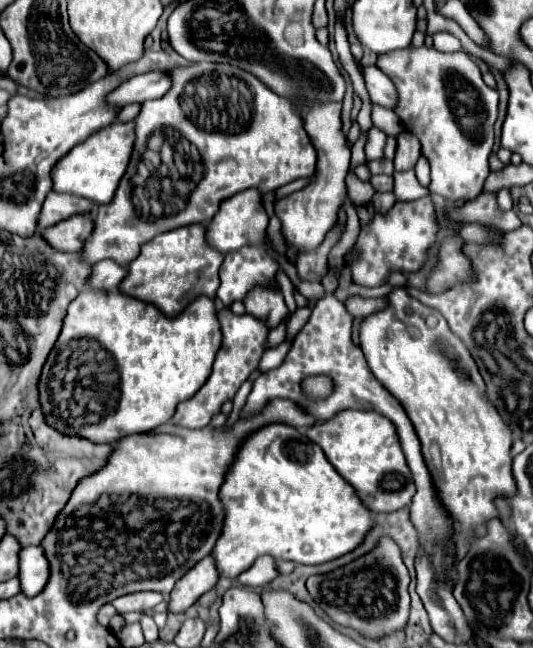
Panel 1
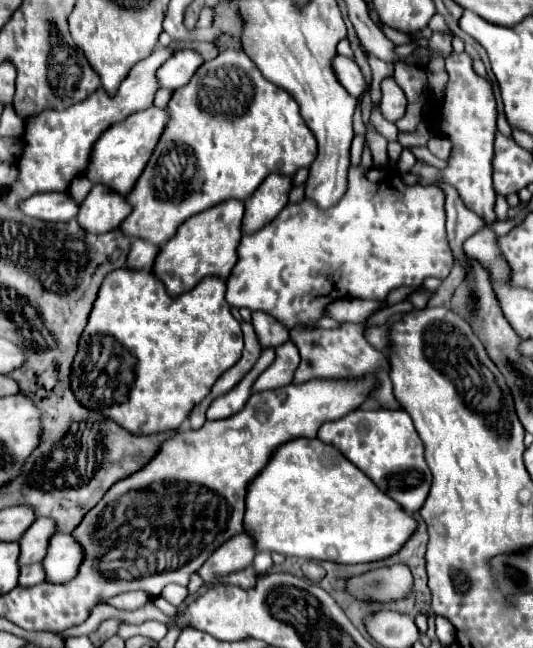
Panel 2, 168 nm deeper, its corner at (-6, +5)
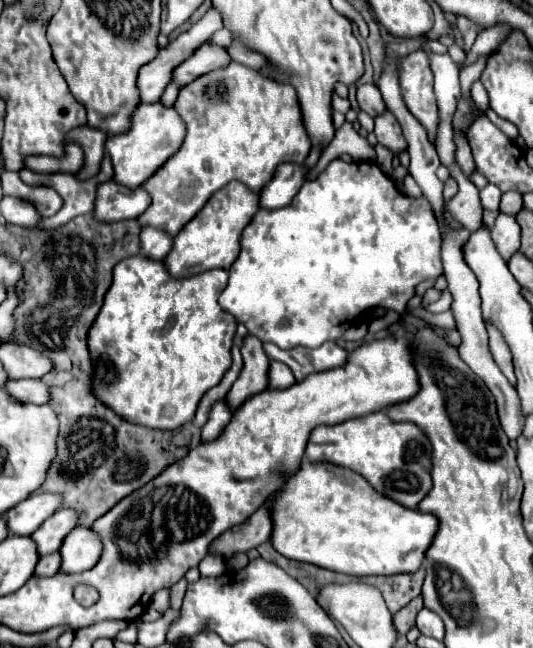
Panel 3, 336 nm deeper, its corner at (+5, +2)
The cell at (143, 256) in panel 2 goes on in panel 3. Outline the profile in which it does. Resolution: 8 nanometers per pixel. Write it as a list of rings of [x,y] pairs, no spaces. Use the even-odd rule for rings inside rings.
[[[143,228],[141,232],[141,250],[153,260],[163,260],[173,246],[173,236],[159,228]]]

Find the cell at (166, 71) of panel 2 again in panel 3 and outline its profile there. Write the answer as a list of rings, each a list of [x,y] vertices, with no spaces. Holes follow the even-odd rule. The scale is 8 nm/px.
[[[215,42],[203,44],[193,56],[189,56],[189,60],[185,60],[185,64],[177,66],[177,72],[173,72],[173,82],[185,86],[207,72],[225,68],[229,62],[231,56],[227,52],[227,46],[219,46]]]

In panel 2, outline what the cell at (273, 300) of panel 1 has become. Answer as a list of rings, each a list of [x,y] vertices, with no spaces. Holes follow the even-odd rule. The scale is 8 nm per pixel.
[[[252,311],[252,325],[256,329],[256,335],[260,337],[262,347],[278,347],[290,337],[288,327],[266,311]]]

